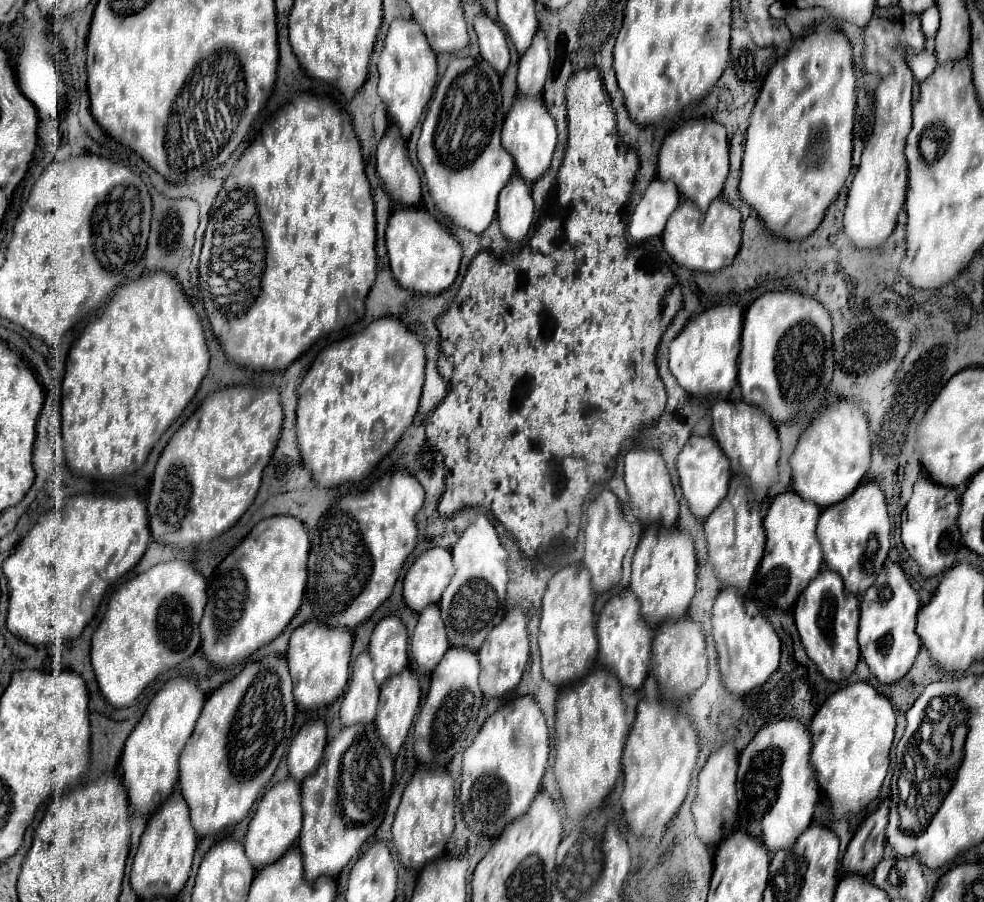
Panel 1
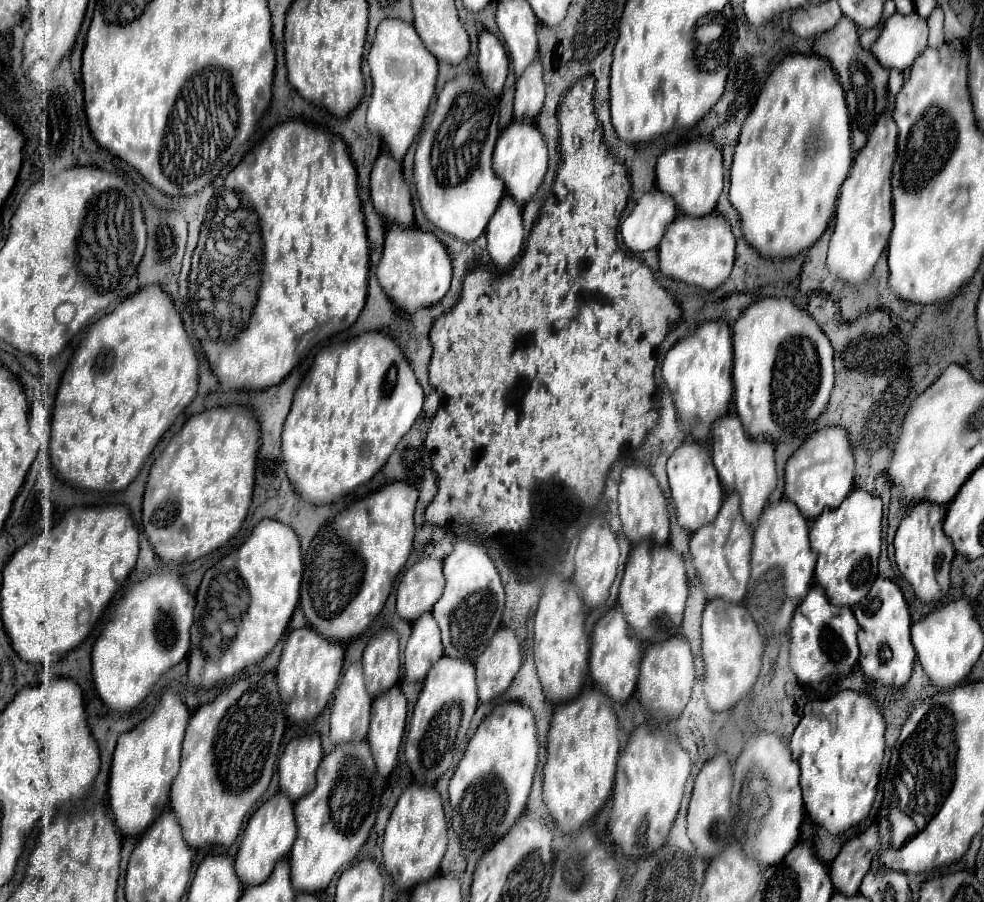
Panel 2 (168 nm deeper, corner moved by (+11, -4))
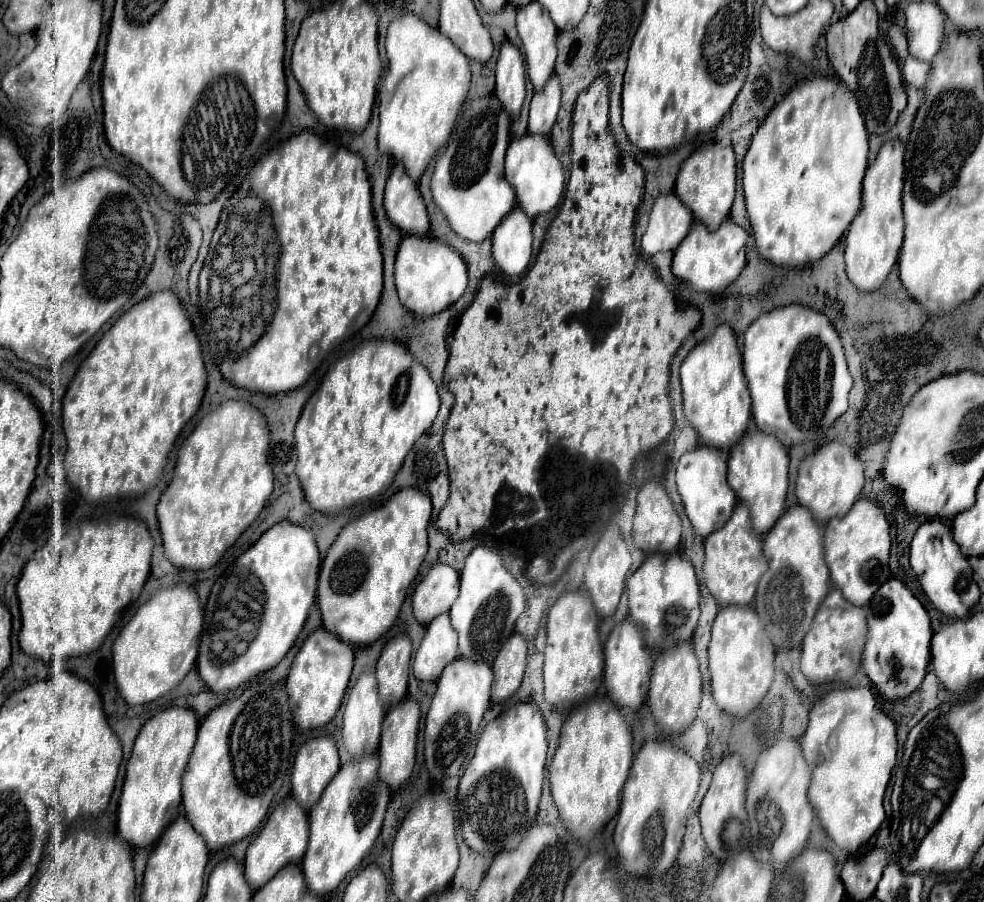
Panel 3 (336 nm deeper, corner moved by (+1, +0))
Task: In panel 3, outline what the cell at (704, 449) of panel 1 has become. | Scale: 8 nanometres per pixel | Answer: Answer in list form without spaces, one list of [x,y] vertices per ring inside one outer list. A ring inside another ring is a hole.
[[[698,446],[686,452],[678,462],[676,482],[678,482],[678,492],[686,508],[686,516],[690,518],[692,528],[698,536],[706,538],[712,530],[728,522],[736,506],[736,494],[726,484],[726,454],[724,452],[712,450],[712,446]]]

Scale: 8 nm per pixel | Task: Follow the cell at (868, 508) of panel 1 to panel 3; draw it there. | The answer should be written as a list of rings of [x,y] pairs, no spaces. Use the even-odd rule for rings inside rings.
[[[860,498],[844,518],[832,518],[824,532],[824,548],[832,582],[842,590],[848,602],[864,606],[890,576],[890,526],[882,502]]]

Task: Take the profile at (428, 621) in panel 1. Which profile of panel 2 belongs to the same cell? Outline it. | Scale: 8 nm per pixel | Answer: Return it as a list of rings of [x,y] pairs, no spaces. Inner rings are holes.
[[[426,612],[412,624],[412,636],[404,650],[404,678],[408,682],[422,682],[442,654],[440,628],[432,614]]]

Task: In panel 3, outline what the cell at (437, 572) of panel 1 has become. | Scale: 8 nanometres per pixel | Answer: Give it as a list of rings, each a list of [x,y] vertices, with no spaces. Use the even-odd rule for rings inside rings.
[[[436,564],[418,582],[412,594],[412,610],[420,624],[432,622],[438,614],[450,610],[458,596],[458,572],[452,566]]]

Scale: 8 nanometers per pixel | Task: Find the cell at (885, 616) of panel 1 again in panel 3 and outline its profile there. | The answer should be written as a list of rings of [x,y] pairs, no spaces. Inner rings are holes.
[[[890,578],[866,604],[868,640],[864,646],[864,672],[886,698],[906,698],[924,680],[930,664],[930,618],[904,582]]]

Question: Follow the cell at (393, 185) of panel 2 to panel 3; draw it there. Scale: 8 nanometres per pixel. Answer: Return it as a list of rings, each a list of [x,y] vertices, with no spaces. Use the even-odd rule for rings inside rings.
[[[398,162],[394,164],[386,182],[384,208],[392,224],[404,230],[406,234],[424,236],[430,228],[428,212],[418,192],[418,186]]]

